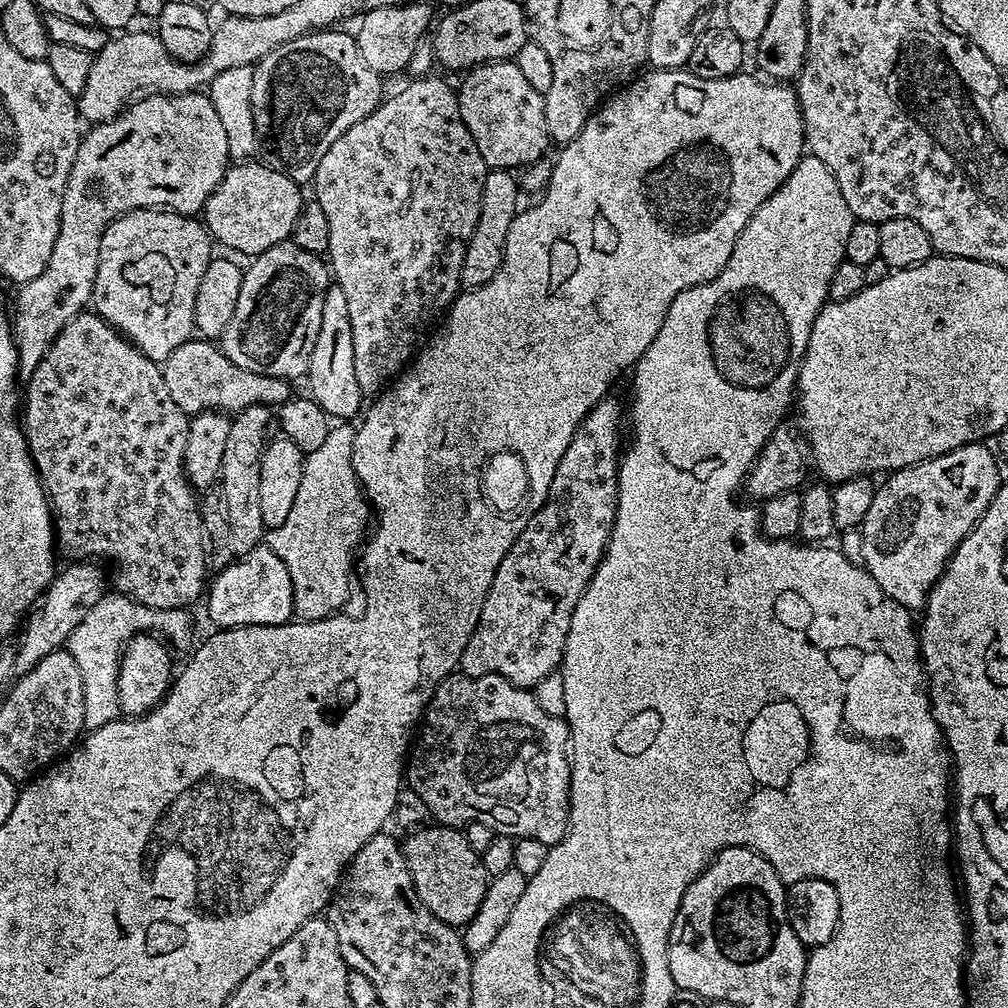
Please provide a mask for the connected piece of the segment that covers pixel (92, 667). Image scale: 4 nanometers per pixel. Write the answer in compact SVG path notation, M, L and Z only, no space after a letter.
M115 590L98 598L97 604L88 611L86 618L78 622L78 627L75 628L74 634L70 634L66 645L82 678L82 694L85 698L85 729L101 728L121 715L118 674L120 673L120 657L124 655L124 646L138 635L158 630L159 635L173 649L188 647L191 649L193 644L190 613L191 611L183 608L151 608Z

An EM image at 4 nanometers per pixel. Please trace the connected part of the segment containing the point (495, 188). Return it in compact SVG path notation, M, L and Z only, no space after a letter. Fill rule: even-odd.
M489 170L482 182L482 206L478 214L478 226L474 226L474 234L470 234L470 242L466 246L466 258L462 258L461 289L477 288L494 274L498 274L498 266L502 266L502 258L506 250L506 234L510 234L510 222L514 222L517 212L521 211L522 193L517 177L508 170Z

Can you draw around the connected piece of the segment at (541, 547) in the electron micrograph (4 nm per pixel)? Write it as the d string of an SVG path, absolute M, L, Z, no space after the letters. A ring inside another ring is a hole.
M609 394L599 400L588 411L584 421L578 426L578 430L570 438L570 446L566 446L566 454L562 454L562 462L558 462L558 470L554 470L554 482L550 482L550 490L544 505L537 510L526 522L522 534L506 550L506 558L498 562L498 570L494 574L494 582L490 582L490 590L486 594L486 602L482 602L482 614L478 618L478 626L474 626L474 634L470 634L470 642L466 642L466 650L462 650L459 671L465 676L484 676L487 672L498 674L506 678L511 684L529 690L535 689L546 674L557 671L564 660L564 647L566 646L566 634L570 634L570 618L574 618L574 610L590 582L590 578L596 573L596 567L600 565L600 559L604 557L604 551L608 548L608 541L612 538L612 527L616 517L616 494L618 492L618 474L620 473L620 457L622 455L622 440L620 444L620 404L615 400L615 395Z

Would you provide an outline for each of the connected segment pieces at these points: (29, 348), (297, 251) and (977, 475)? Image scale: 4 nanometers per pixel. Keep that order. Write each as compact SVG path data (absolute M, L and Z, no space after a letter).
M200 90L177 96L145 94L133 99L112 120L91 125L81 135L74 166L70 166L62 198L58 238L54 238L50 262L46 262L46 270L42 270L38 278L19 285L16 308L14 304L10 312L19 375L24 378L32 376L66 322L89 307L96 286L102 234L110 221L139 208L163 208L170 212L181 212L183 216L199 213L229 167L230 157L222 122L214 110L211 95Z
M291 239L251 257L249 264L252 265L244 268L242 290L234 314L220 336L219 347L242 370L296 382L299 376L307 377L318 326L322 326L322 302L330 286L329 265L317 253L302 250Z
M984 442L967 444L932 460L901 468L899 472L891 473L884 485L881 483L877 487L874 502L870 502L870 510L866 510L864 523L859 527L862 534L863 567L867 568L874 582L878 582L886 595L894 598L894 602L903 608L923 609L928 600L928 591L944 573L944 566L952 557L952 552L976 525L978 518L982 518L986 506L990 506L994 494L1000 488L1002 477L1000 468L996 465L998 456L988 446Z

